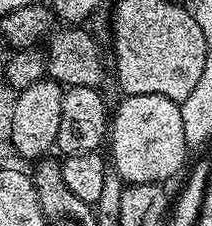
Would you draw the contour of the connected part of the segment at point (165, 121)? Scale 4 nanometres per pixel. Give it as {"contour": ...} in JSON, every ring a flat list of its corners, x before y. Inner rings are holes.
{"contour":[[128,94,121,100,123,102,115,110,113,107,112,121,108,126,108,150,110,146,108,158,112,163,112,168,122,177,123,183,126,184,169,183,169,178,181,168,182,161,185,160,186,153,188,153,181,105,168,100,164,96]]}

